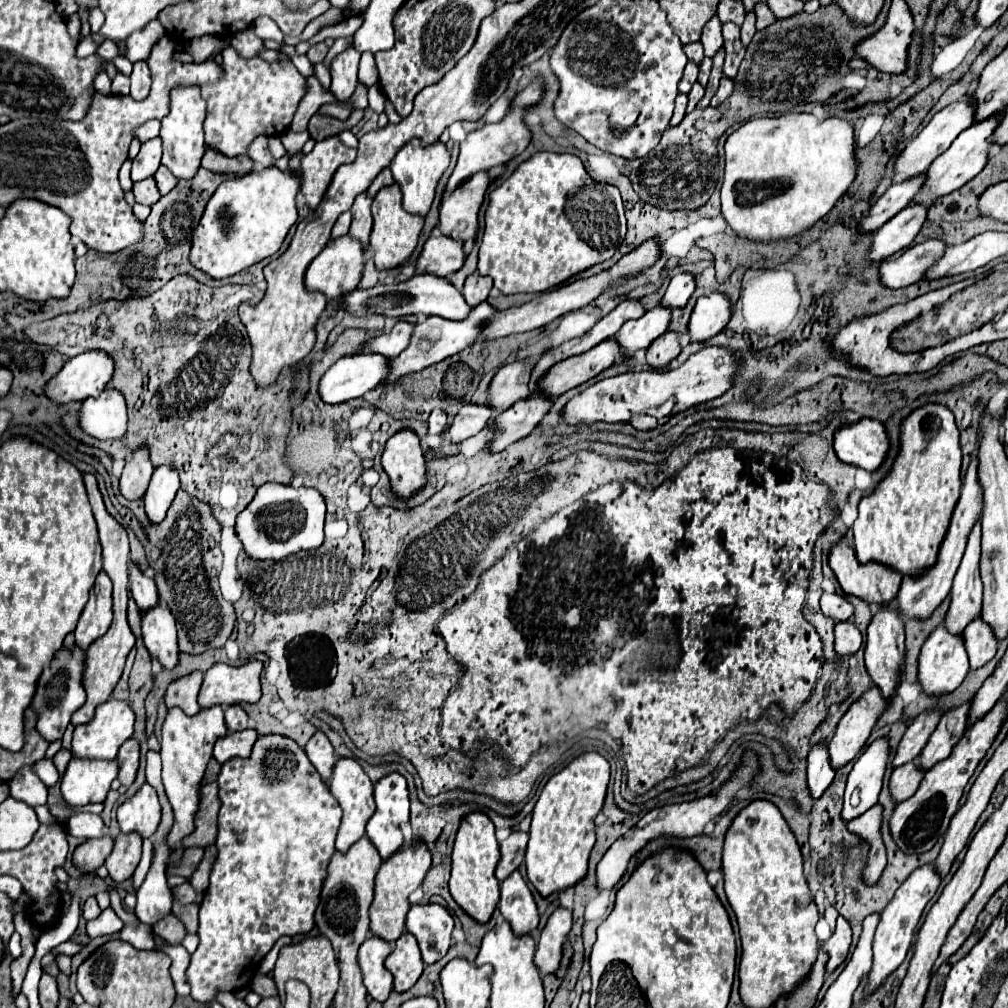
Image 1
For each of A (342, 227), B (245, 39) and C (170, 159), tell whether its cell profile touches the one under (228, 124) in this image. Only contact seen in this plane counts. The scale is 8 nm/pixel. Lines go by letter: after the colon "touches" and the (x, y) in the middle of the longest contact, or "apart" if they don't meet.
A: apart
B: touches (242, 56)
C: touches (205, 114)

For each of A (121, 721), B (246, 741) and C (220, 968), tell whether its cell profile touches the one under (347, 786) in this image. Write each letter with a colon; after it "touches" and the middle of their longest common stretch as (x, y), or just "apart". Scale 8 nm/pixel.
A: apart
B: apart
C: touches (341, 813)

